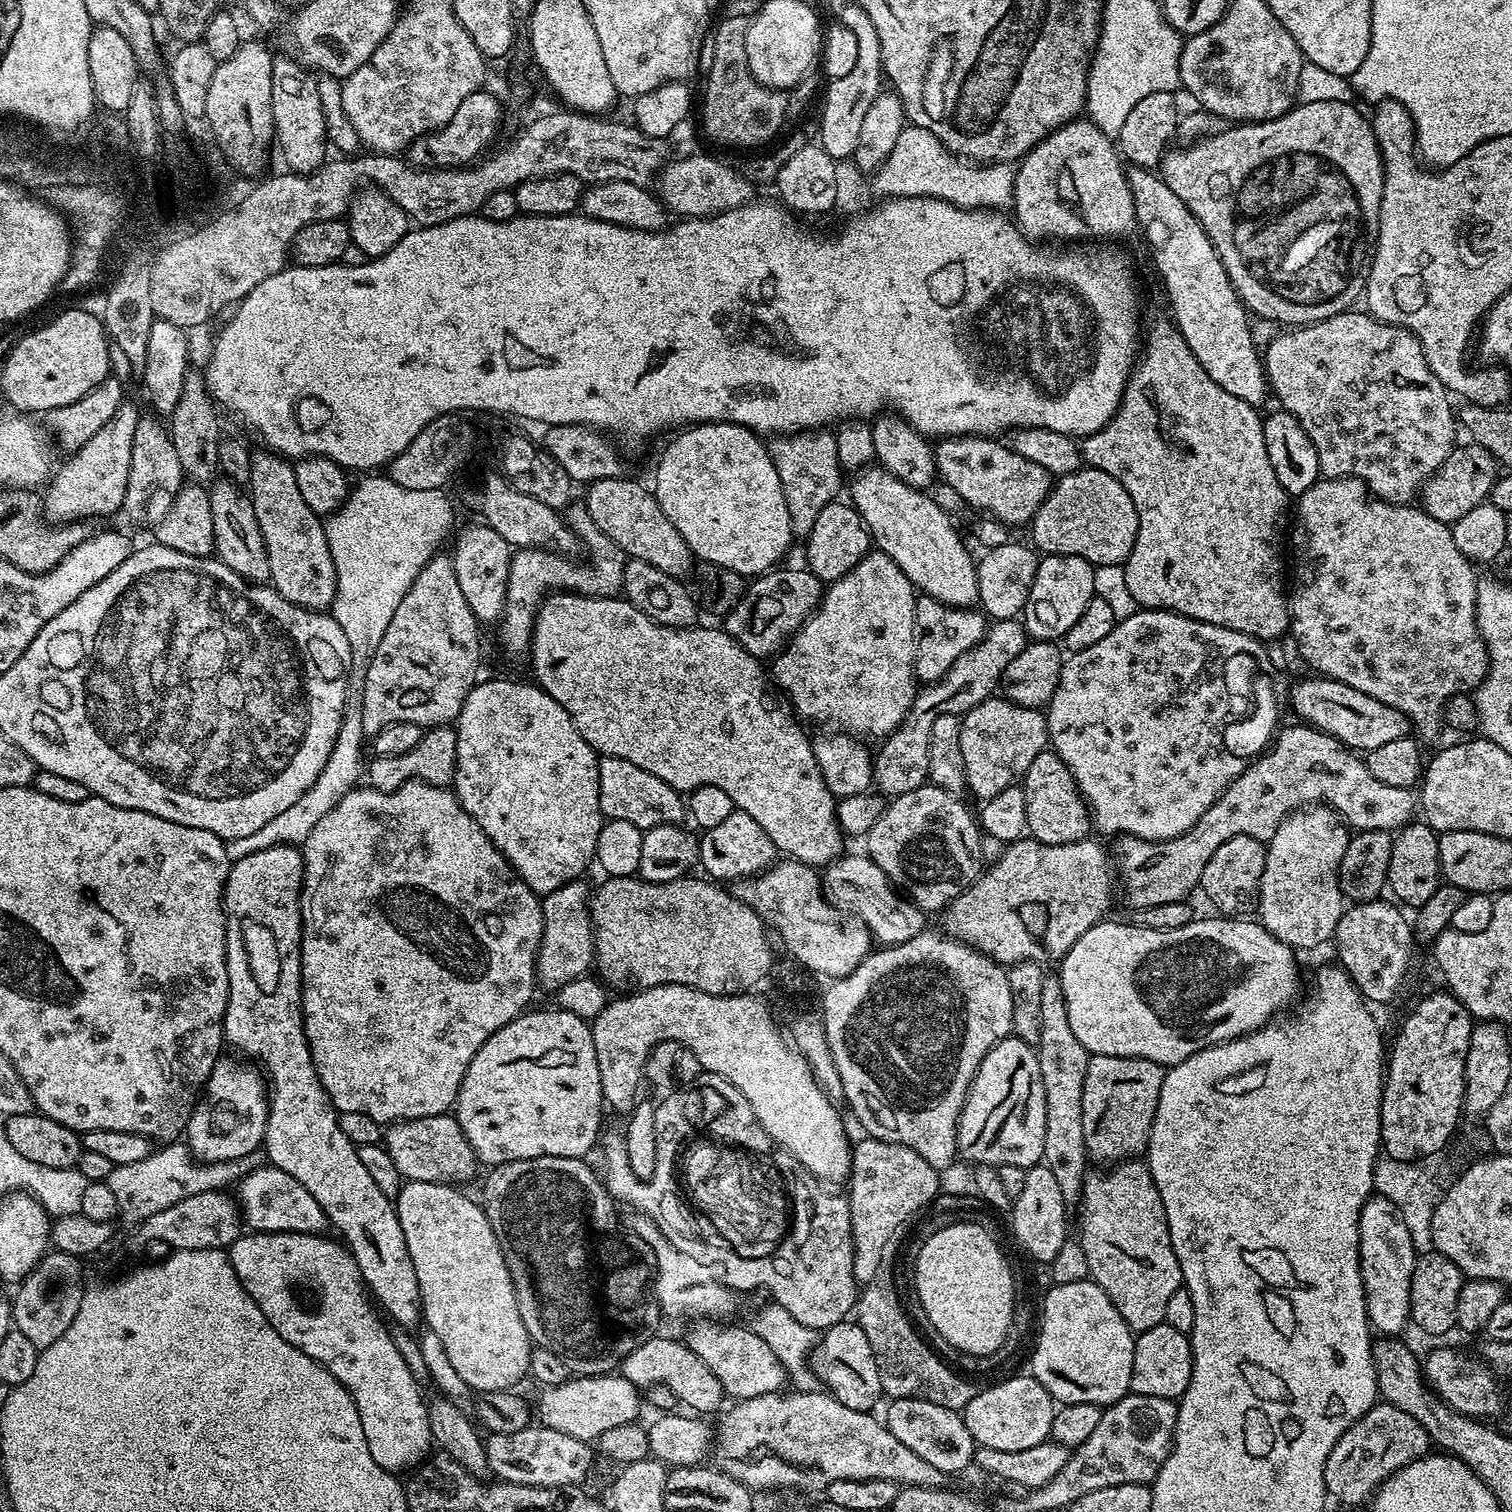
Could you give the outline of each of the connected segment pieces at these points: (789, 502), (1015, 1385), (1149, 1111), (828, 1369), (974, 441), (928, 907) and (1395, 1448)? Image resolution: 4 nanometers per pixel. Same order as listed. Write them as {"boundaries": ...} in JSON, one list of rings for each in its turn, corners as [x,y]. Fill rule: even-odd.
{"boundaries":[[[[828,430],[785,434],[771,437],[767,446],[784,484],[786,506],[792,511],[792,531],[797,537],[807,538],[820,511],[839,497],[842,469],[835,435]]],[[[1031,1374],[1016,1376],[1013,1380],[1004,1380],[993,1388],[981,1387],[964,1409],[964,1424],[970,1430],[973,1440],[982,1448],[994,1450],[1027,1450],[1030,1446],[1045,1443],[1052,1435],[1052,1414],[1054,1401],[1050,1393],[1039,1384]]],[[[1092,1056],[1089,1059],[1086,1086],[1082,1086],[1082,1130],[1089,1161],[1115,1166],[1147,1153],[1165,1071],[1165,1065],[1146,1058]]],[[[841,1322],[833,1328],[823,1329],[811,1351],[810,1367],[830,1395],[842,1402],[842,1406],[850,1406],[850,1410],[871,1413],[872,1407],[882,1400],[874,1350],[870,1350],[866,1334],[862,1334],[855,1322]]],[[[975,435],[941,439],[934,448],[936,471],[943,483],[956,489],[969,509],[981,508],[982,513],[1005,526],[1027,525],[1052,491],[1054,477],[1038,462],[1022,458],[1007,443],[998,441]]],[[[926,782],[918,790],[895,797],[866,837],[867,855],[887,874],[897,889],[907,893],[928,914],[939,913],[981,871],[982,832],[977,817],[973,813],[971,816],[960,802],[946,790]]],[[[1377,1402],[1344,1431],[1338,1442],[1334,1442],[1324,1467],[1325,1493],[1344,1504],[1363,1505],[1385,1480],[1402,1470],[1402,1466],[1429,1452],[1430,1439],[1423,1426],[1398,1406]]]]}

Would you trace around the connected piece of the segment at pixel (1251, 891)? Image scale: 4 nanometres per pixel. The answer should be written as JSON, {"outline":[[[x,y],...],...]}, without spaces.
{"outline":[[[1239,836],[1238,838],[1230,838],[1226,842],[1222,842],[1222,846],[1218,846],[1218,850],[1214,850],[1214,854],[1210,858],[1210,862],[1206,862],[1206,870],[1202,870],[1202,878],[1198,885],[1199,891],[1204,891],[1204,896],[1217,908],[1217,913],[1223,914],[1228,918],[1240,918],[1257,907],[1260,898],[1260,883],[1262,882],[1262,874],[1264,873],[1264,863],[1266,862],[1266,844],[1265,841],[1255,840],[1249,836]]]}

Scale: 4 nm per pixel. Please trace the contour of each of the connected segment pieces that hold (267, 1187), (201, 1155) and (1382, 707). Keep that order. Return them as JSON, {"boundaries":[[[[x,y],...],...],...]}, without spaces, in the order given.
{"boundaries":[[[[271,1164],[260,1167],[237,1181],[237,1201],[242,1220],[255,1232],[296,1232],[319,1235],[330,1221],[321,1204],[292,1175]]],[[[227,1058],[216,1063],[186,1129],[186,1144],[196,1160],[210,1163],[236,1160],[263,1145],[270,1092],[265,1077],[261,1076],[254,1069]]],[[[1329,678],[1304,680],[1292,688],[1292,708],[1301,716],[1305,725],[1311,725],[1320,732],[1332,736],[1349,750],[1367,754],[1378,750],[1386,742],[1409,735],[1410,721],[1399,708],[1392,708],[1376,698],[1368,697],[1353,686]]]]}

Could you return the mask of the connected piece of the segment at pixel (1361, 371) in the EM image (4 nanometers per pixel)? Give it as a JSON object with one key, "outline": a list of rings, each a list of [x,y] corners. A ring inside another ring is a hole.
{"outline":[[[1349,310],[1339,312],[1337,316],[1331,316],[1329,320],[1319,320],[1316,324],[1297,327],[1289,336],[1280,336],[1277,340],[1272,340],[1268,344],[1268,349],[1263,349],[1262,359],[1264,370],[1268,378],[1271,391],[1276,392],[1280,399],[1279,407],[1283,411],[1289,412],[1306,430],[1310,442],[1314,442],[1314,450],[1318,450],[1318,462],[1320,463],[1321,477],[1330,480],[1340,480],[1343,476],[1355,476],[1368,487],[1368,491],[1378,500],[1384,500],[1387,504],[1411,505],[1412,500],[1417,499],[1418,493],[1423,489],[1426,481],[1434,475],[1444,465],[1444,460],[1452,453],[1456,440],[1456,428],[1454,423],[1454,408],[1448,405],[1450,393],[1434,378],[1430,366],[1424,357],[1422,346],[1418,338],[1414,338],[1412,332],[1407,332],[1404,328],[1399,328],[1393,324],[1384,324],[1380,320],[1375,320],[1367,311]]]}

